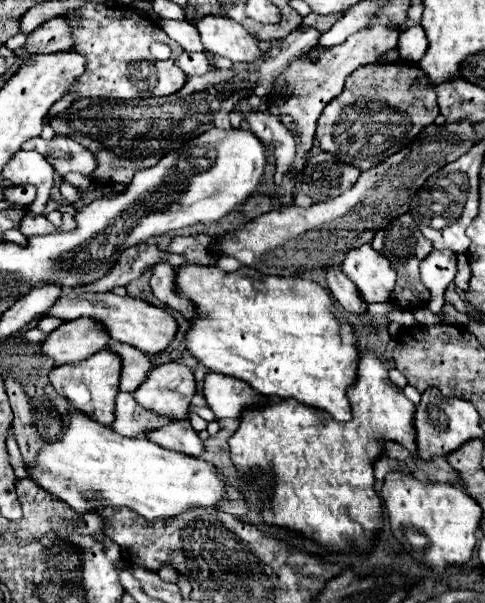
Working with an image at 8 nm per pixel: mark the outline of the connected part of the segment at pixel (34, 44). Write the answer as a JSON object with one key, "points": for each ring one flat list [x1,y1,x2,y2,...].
{"points":[[52,18,26,36,22,46,28,54,52,54,72,50,70,26,64,18]]}

